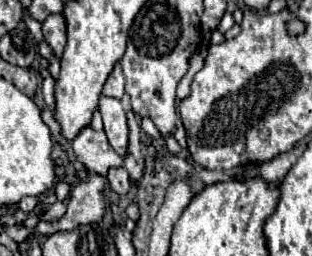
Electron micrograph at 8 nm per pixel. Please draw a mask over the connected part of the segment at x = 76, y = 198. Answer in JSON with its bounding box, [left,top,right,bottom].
[26,174,107,240]

